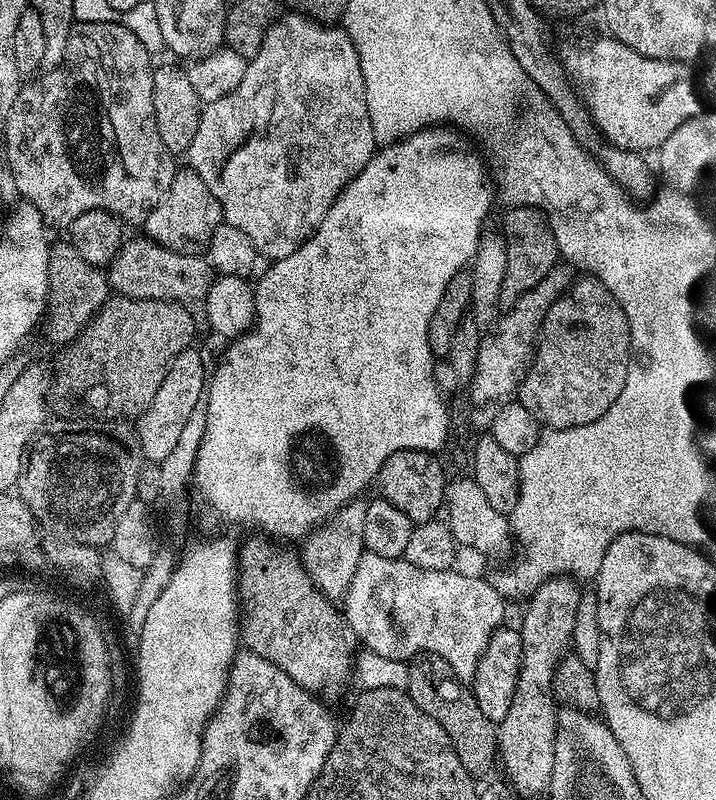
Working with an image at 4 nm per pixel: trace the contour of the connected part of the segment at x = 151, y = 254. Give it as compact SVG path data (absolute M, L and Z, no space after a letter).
M147 238L131 240L120 245L120 251L116 253L116 257L113 258L106 272L109 285L119 295L129 296L135 300L174 300L177 304L185 306L199 305L208 295L210 265L203 255L187 256L181 252L163 248L158 242Z

